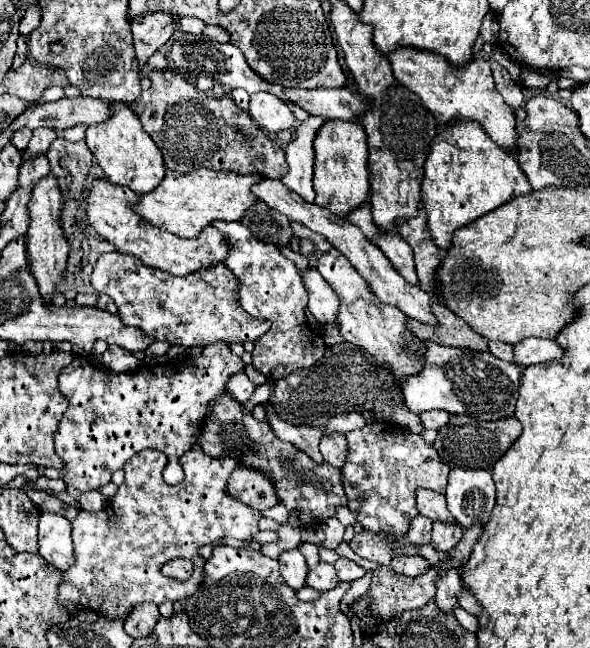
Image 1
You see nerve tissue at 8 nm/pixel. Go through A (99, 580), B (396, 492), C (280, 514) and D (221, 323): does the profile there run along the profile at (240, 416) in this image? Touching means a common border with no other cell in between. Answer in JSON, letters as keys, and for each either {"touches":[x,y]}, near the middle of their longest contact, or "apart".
{"A":{"touches":[218,456]},"B":{"touches":[343,487]},"C":{"touches":[285,507]},"D":"apart"}

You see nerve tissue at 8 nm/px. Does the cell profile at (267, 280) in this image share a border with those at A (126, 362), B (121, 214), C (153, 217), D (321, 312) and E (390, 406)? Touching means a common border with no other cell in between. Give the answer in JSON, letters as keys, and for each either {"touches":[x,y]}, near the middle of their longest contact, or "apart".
{"A":"apart","B":{"touches":[224,238]},"C":{"touches":[224,220]},"D":{"touches":[305,289]},"E":{"touches":[302,368]}}

